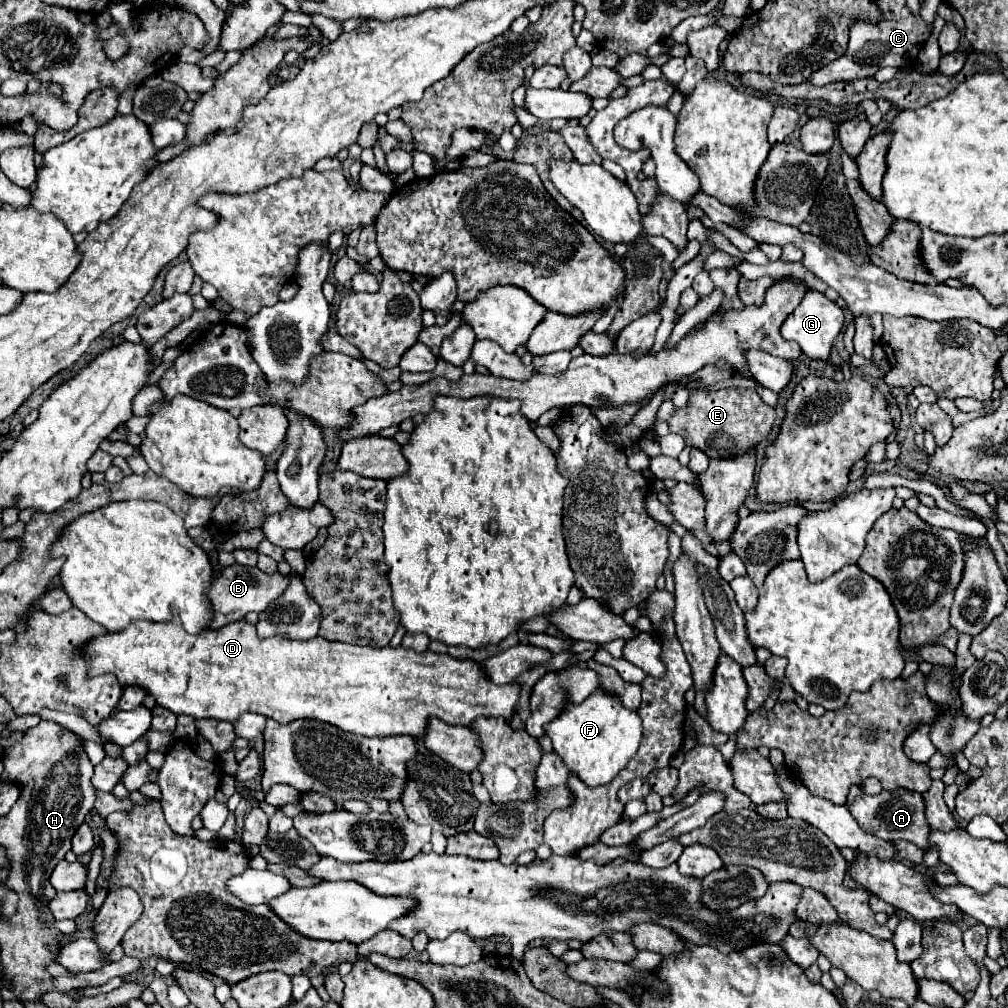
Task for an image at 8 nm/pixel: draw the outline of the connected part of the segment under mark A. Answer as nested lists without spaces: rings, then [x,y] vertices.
[[[881,791],[879,795],[861,795],[857,797],[857,801],[849,807],[851,815],[859,821],[859,825],[863,829],[867,829],[867,833],[877,833],[879,837],[885,837],[887,841],[911,841],[921,849],[927,849],[929,843],[929,821],[925,817],[925,799],[921,793],[905,793],[905,795],[893,795],[891,791]]]

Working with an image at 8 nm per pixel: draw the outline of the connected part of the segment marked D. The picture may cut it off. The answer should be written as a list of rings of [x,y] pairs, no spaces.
[[[245,619],[235,621],[231,625],[225,625],[221,629],[213,629],[211,633],[201,633],[199,637],[187,633],[181,625],[159,625],[153,621],[133,621],[127,629],[123,629],[123,633],[107,633],[103,637],[97,637],[95,641],[91,641],[91,645],[85,645],[85,655],[91,661],[91,669],[89,675],[103,675],[103,673],[115,673],[121,685],[139,685],[145,687],[155,699],[157,705],[177,713],[177,715],[191,715],[193,719],[221,719],[221,721],[231,721],[235,723],[243,713],[261,713],[269,719],[275,719],[283,725],[297,721],[297,719],[317,719],[317,721],[325,721],[331,723],[343,731],[349,733],[357,733],[357,735],[365,735],[365,737],[389,737],[389,735],[413,735],[413,737],[423,737],[429,725],[429,717],[439,717],[447,723],[453,725],[465,725],[471,727],[475,723],[477,717],[503,717],[507,723],[511,723],[513,715],[517,713],[517,703],[519,703],[519,693],[521,693],[521,685],[519,683],[507,683],[507,685],[495,685],[483,671],[483,667],[473,661],[473,659],[455,659],[449,655],[439,655],[433,651],[423,651],[417,653],[413,649],[405,649],[405,647],[379,647],[379,649],[371,649],[371,647],[361,647],[361,645],[349,645],[349,643],[333,643],[327,641],[323,637],[313,637],[309,641],[291,641],[291,639],[283,639],[283,637],[269,637],[269,639],[259,639],[257,637],[257,629],[255,625],[247,623]]]

